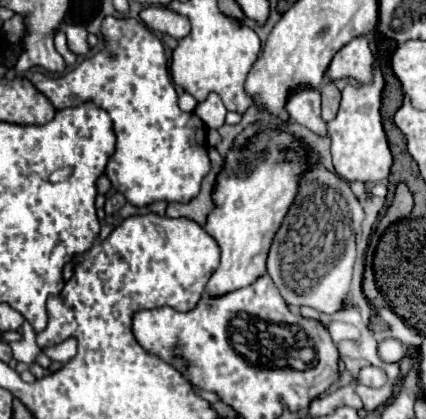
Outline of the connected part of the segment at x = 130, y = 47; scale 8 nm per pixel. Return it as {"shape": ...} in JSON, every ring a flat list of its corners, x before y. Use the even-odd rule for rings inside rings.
{"shape":[[106,18,102,22,106,48,84,58,64,76,32,74,30,82,46,94,56,110,94,102,112,118,116,152,108,160,112,186,134,206,148,206,154,200,188,202,210,170,206,154,206,126,194,112,182,112,172,86,164,44,134,18]]}

